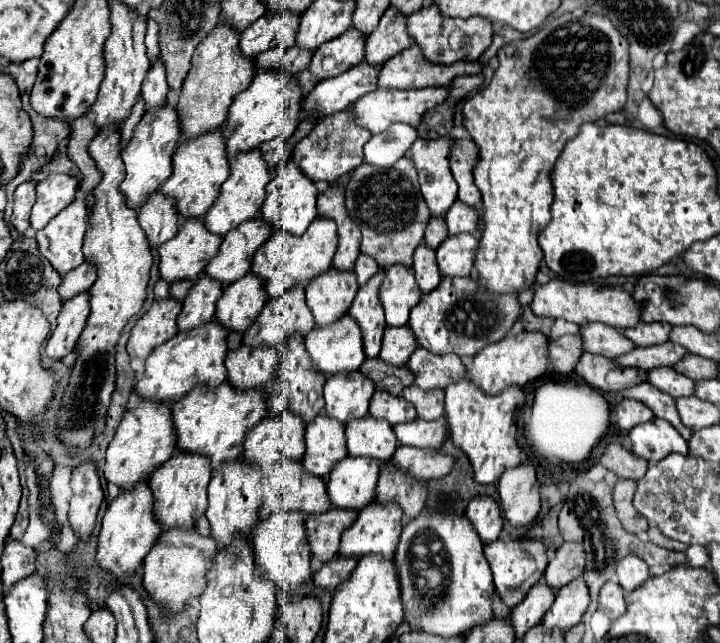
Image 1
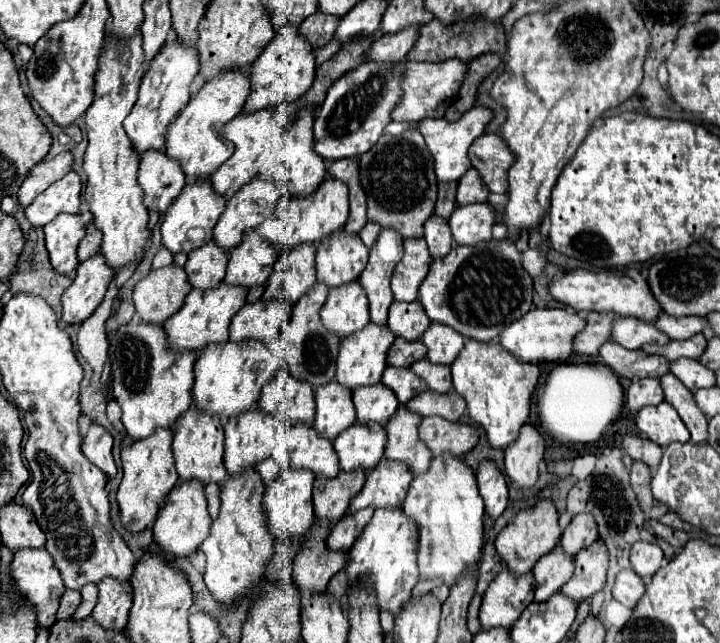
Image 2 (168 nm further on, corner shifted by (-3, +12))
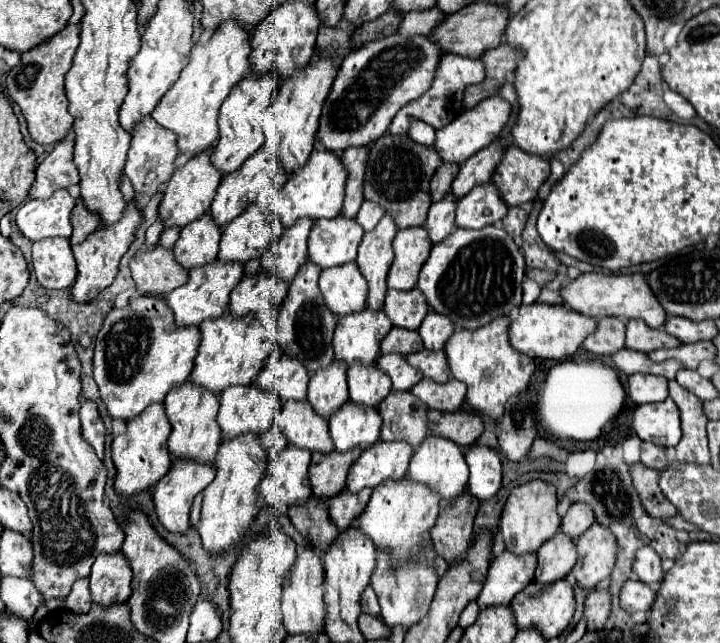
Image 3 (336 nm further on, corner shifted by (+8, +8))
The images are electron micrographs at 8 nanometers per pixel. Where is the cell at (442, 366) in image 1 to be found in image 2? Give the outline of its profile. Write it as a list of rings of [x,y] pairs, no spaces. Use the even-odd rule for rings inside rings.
[[[430,324],[430,328],[420,338],[420,342],[428,348],[426,358],[432,364],[440,366],[450,366],[464,348],[462,336],[456,330],[442,324]]]

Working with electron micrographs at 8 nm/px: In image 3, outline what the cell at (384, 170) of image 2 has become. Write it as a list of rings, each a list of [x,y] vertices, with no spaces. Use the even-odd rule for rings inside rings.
[[[387,132],[371,144],[365,174],[365,200],[373,200],[381,208],[385,208],[385,212],[395,218],[397,228],[423,226],[431,206],[429,180],[439,166],[441,158],[437,156],[437,152],[433,152],[433,146],[417,144],[405,134],[393,136]]]

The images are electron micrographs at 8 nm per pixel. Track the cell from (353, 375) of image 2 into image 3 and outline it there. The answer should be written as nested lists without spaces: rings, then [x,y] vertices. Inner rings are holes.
[[[363,308],[361,312],[353,312],[349,316],[341,316],[337,320],[333,350],[335,358],[347,364],[361,362],[373,364],[379,356],[379,344],[385,332],[391,330],[391,320],[381,310]]]

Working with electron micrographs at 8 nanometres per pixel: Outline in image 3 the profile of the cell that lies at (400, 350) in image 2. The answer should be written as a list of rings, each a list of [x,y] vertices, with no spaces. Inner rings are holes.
[[[391,328],[391,332],[385,336],[385,340],[381,340],[381,354],[387,352],[395,352],[395,354],[411,354],[411,352],[419,352],[423,348],[421,344],[421,336],[419,332],[409,332],[403,328]]]

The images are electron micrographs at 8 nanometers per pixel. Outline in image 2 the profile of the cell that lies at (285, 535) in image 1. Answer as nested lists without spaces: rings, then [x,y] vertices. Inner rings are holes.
[[[286,468],[284,474],[266,488],[262,504],[264,504],[264,516],[266,516],[266,528],[278,542],[286,542],[288,536],[306,536],[310,532],[310,526],[314,524],[314,508],[312,508],[312,484],[314,476],[306,470],[294,470]]]

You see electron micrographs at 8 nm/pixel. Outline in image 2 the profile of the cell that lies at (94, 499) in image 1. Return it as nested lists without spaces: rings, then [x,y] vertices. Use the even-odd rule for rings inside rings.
[[[98,424],[90,426],[90,432],[82,442],[82,450],[84,456],[108,476],[108,480],[116,476],[116,466],[112,458],[112,436],[102,426]]]

